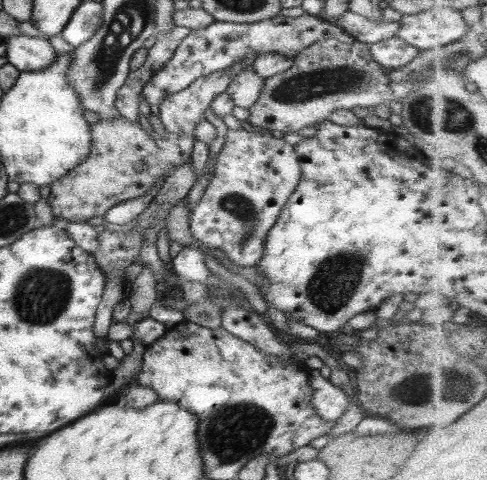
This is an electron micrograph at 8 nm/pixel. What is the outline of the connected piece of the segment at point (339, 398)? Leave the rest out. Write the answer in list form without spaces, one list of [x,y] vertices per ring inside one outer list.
[[[318,371],[308,373],[312,388],[311,406],[315,414],[323,420],[336,421],[349,407],[347,394],[339,386],[333,386],[329,380],[322,378]]]

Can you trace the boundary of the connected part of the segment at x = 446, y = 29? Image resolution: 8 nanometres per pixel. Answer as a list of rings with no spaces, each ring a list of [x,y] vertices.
[[[450,7],[403,15],[398,23],[396,37],[421,51],[446,47],[461,40],[471,29],[463,12]]]

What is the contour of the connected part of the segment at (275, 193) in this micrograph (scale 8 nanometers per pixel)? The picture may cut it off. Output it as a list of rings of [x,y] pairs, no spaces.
[[[245,129],[240,131],[227,130],[226,132],[226,143],[223,144],[222,151],[220,151],[215,159],[214,173],[210,177],[210,183],[206,186],[206,189],[201,194],[201,197],[196,202],[194,208],[190,210],[188,217],[188,227],[191,236],[194,238],[194,242],[198,242],[198,248],[201,253],[209,253],[208,250],[211,248],[217,248],[221,250],[223,254],[229,259],[231,264],[235,266],[241,266],[241,268],[249,268],[249,266],[255,266],[258,263],[259,257],[263,252],[264,240],[266,238],[266,232],[275,224],[275,220],[279,216],[281,207],[287,202],[291,193],[295,190],[296,184],[300,179],[300,168],[298,160],[293,151],[291,145],[285,143],[283,139],[272,137],[269,132],[247,132]]]

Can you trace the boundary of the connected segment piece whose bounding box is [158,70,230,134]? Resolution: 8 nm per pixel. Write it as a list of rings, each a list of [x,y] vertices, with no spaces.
[[[226,70],[199,76],[179,92],[166,95],[158,104],[158,117],[167,133],[192,134],[205,108],[226,90],[230,74]]]

